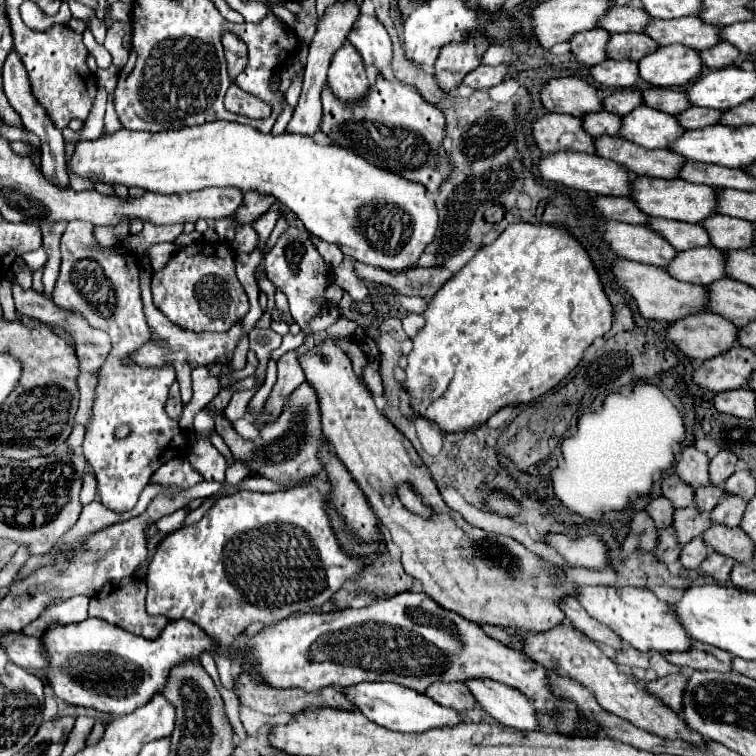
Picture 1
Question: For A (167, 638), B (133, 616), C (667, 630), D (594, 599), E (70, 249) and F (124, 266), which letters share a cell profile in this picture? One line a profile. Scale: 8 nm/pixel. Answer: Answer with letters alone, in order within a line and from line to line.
A
B
C D
E F

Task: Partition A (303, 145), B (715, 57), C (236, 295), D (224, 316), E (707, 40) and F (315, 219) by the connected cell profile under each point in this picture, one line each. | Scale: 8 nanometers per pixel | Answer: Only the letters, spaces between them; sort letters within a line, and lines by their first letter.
A F
B
C D
E

